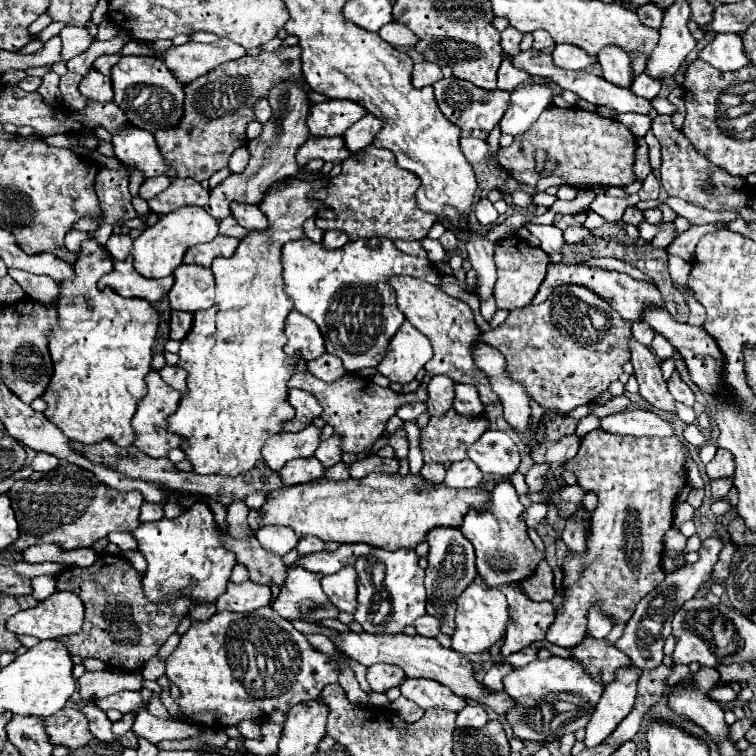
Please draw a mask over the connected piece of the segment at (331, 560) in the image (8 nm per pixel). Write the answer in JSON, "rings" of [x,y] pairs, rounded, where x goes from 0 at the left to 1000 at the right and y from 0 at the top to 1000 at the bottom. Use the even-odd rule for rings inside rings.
{"rings":[[[455,720],[437,730],[426,728],[426,730],[410,733],[386,749],[399,749],[410,757],[423,757],[423,759],[439,759],[439,757],[447,757],[450,751],[458,751],[460,746],[468,749],[471,741],[481,735],[481,730],[495,730],[495,728],[497,725],[487,725],[487,720]]]}

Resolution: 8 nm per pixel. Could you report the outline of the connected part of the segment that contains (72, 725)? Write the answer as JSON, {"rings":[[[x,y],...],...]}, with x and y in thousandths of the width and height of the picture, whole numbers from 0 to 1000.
{"rings":[[[82,937],[74,947],[63,947],[61,966],[69,984],[85,984],[90,989],[106,989],[124,979],[122,968],[116,968],[116,950],[106,939]]]}

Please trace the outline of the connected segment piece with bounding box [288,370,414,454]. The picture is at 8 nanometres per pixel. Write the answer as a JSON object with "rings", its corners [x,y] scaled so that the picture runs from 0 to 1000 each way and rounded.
{"rings":[[[394,489],[381,503],[381,511],[399,513],[423,532],[423,537],[429,540],[426,556],[442,566],[442,574],[450,577],[452,598],[468,598],[468,601],[476,601],[481,593],[489,593],[497,585],[497,579],[505,577],[513,553],[521,550],[532,534],[548,532],[548,521],[526,521],[516,513],[505,513],[495,508],[492,503],[487,513],[487,503],[474,497],[471,492],[468,495],[458,492],[450,503],[442,503],[439,508],[434,508],[413,497],[407,489]]]}

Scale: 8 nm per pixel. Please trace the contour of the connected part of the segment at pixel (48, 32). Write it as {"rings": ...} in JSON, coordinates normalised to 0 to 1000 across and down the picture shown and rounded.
{"rings":[[[66,32],[66,34],[61,34],[53,45],[48,45],[48,48],[42,48],[42,53],[50,53],[50,56],[56,56],[56,58],[61,58],[66,50],[71,50],[79,40],[85,37],[85,32]]]}

